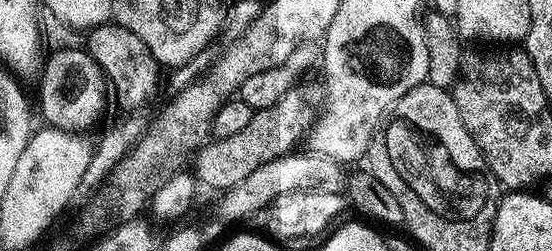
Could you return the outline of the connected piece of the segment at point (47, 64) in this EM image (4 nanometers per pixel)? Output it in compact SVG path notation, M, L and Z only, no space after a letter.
M64 48L45 59L40 70L40 108L49 127L66 132L83 133L102 116L108 100L108 80L99 66L101 64L89 51L80 48Z

